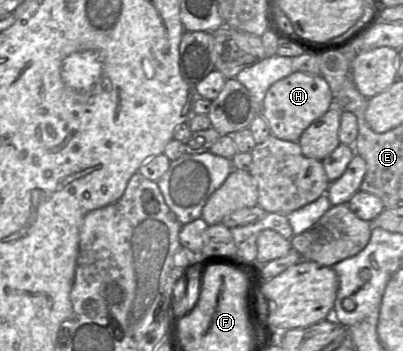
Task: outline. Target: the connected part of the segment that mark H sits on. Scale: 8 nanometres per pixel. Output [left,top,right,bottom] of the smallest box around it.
[261,71,333,142]

